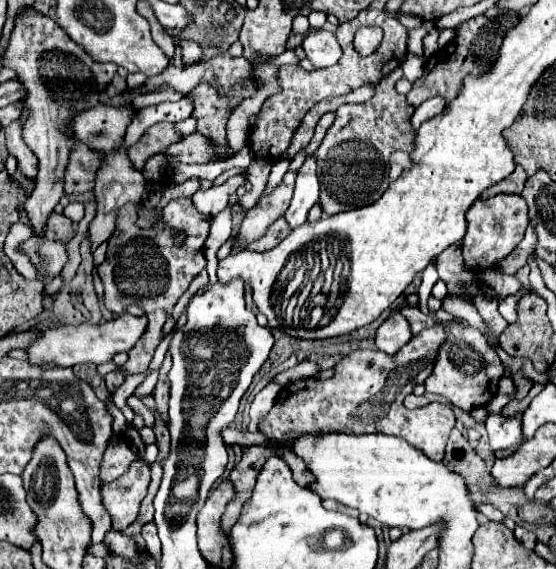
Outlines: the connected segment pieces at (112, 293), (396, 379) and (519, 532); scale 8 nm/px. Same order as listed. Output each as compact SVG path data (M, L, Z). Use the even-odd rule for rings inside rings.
M189 196L175 198L163 208L161 226L139 228L137 226L137 204L127 204L127 208L117 210L117 228L109 238L107 258L97 268L97 274L105 286L105 308L113 314L123 314L131 304L141 306L145 312L157 308L171 312L181 294L189 288L191 280L207 266L203 244L209 236L209 216L195 210ZM183 234L183 242L177 244L175 238Z
M439 322L437 326L413 336L411 342L393 356L379 350L355 350L335 364L333 378L305 378L287 384L279 392L271 412L259 420L259 432L267 438L267 442L245 448L241 462L229 474L231 482L235 484L237 496L223 514L223 530L229 532L231 526L239 520L243 504L247 502L247 498L251 498L251 490L255 488L259 470L269 458L267 450L271 452L271 456L279 456L287 462L299 486L311 484L311 472L307 470L307 464L295 458L291 450L283 450L283 444L291 446L291 442L295 442L299 434L331 434L331 430L343 434L383 432L407 440L409 444L423 450L431 460L441 462L449 434L455 428L455 414L419 414L417 410L403 410L403 398L411 394L413 388L433 372L433 362L441 342L445 340L445 330L447 326Z
M521 526L515 528L515 538L517 538L517 540L519 540L527 550L533 550L535 544L537 544L535 534L523 534L523 528L521 528Z

